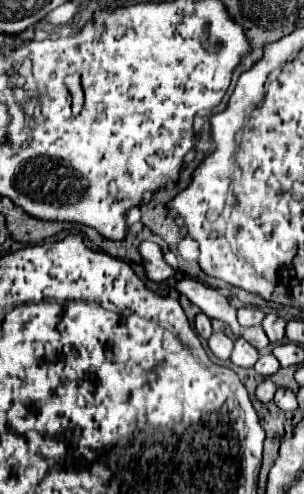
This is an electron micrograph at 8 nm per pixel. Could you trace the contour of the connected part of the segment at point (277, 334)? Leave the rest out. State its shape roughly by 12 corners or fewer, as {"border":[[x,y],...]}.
{"border":[[268,313],[262,329],[270,343],[284,339],[286,321],[276,313]]}

